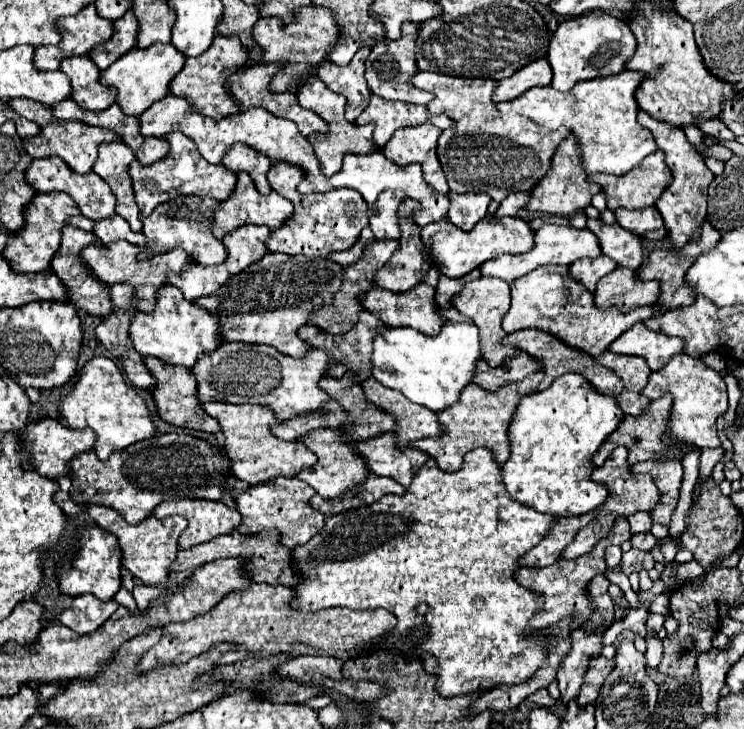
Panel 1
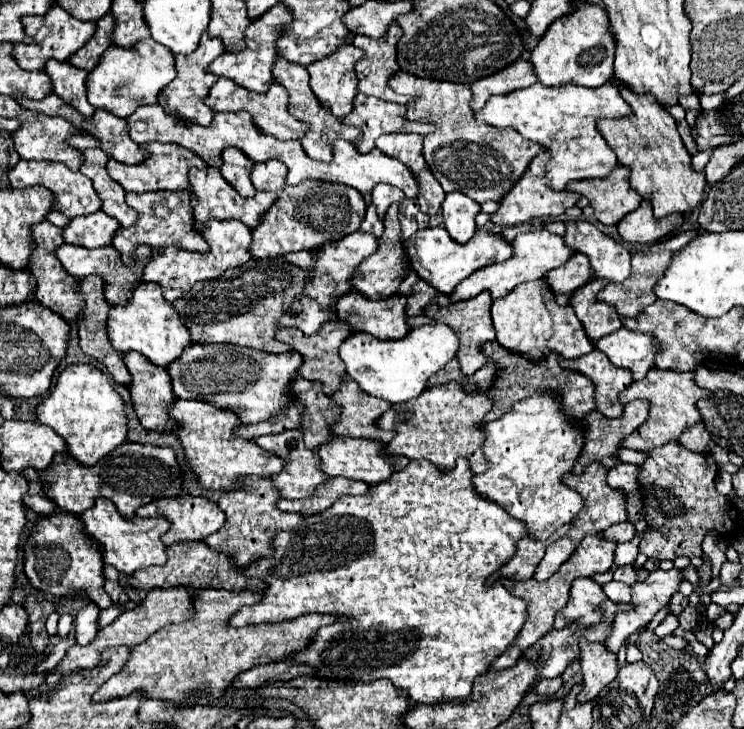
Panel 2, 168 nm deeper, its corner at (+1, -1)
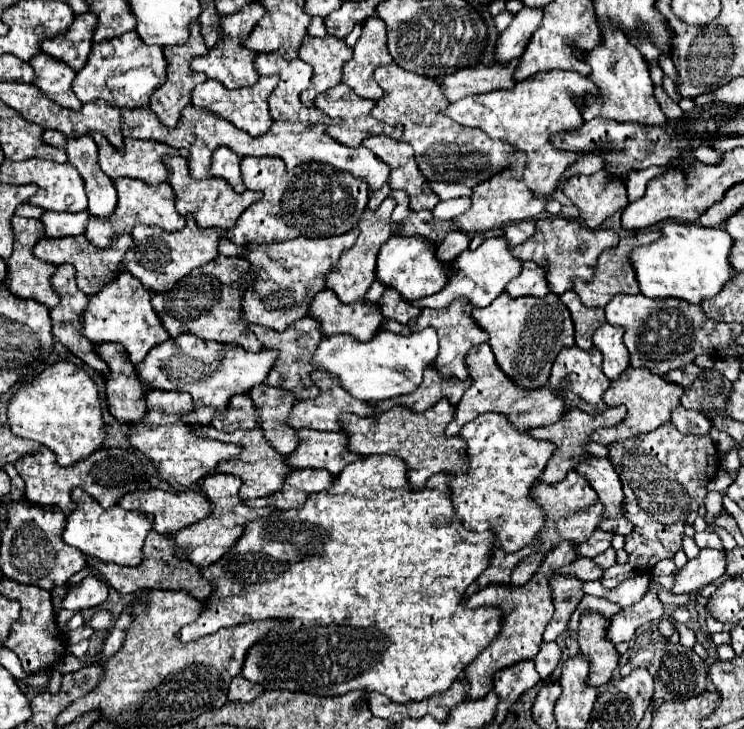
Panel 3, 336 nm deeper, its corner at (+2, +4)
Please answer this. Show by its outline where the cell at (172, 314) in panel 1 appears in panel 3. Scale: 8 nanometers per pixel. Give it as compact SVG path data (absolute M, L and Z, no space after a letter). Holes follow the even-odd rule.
M121 271L109 285L105 285L105 289L101 289L101 293L89 297L89 305L83 313L83 335L93 343L111 341L123 345L129 359L135 365L141 365L153 345L169 339L163 321L151 305L151 295L153 293L149 293L149 289L145 289L137 277L129 275L129 271Z

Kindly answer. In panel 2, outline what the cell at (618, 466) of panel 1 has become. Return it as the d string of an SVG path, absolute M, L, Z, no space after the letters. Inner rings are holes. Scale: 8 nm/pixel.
M594 462L580 476L566 474L562 482L582 494L584 506L578 514L578 526L586 526L590 534L600 534L612 524L626 520L626 498L620 490L612 490L606 484L604 466Z

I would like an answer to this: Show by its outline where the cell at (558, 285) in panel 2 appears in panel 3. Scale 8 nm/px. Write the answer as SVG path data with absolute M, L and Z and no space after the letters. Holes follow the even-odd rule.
M525 261L521 275L515 277L507 285L505 291L511 297L523 297L523 295L545 297L551 293L549 283L547 283L547 273L549 273L549 269L545 265L537 265L535 261Z

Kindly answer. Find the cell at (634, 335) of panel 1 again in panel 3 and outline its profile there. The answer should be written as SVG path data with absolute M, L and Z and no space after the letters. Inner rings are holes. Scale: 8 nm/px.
M603 323L593 335L593 345L603 353L603 373L609 379L621 377L621 373L631 365L629 351L623 345L623 333L621 327Z

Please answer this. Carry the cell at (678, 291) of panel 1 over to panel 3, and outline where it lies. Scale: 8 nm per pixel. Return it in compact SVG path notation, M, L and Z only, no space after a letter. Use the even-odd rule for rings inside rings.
M645 231L645 233L637 233L637 235L631 235L631 237L621 239L615 249L609 249L609 251L601 253L593 281L591 281L591 283L583 283L583 281L577 279L573 291L581 297L581 301L583 301L587 307L605 307L605 305L607 305L615 295L619 295L619 293L637 293L637 291L639 291L639 285L637 285L637 277L635 277L633 263L631 263L629 253L631 253L635 247L653 243L653 241L657 241L657 239L659 239L659 231Z

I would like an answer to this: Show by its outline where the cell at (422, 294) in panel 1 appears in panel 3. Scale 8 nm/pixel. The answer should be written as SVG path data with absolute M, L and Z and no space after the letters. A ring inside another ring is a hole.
M331 289L317 293L309 309L313 309L309 315L321 321L323 335L327 337L349 333L353 337L359 337L359 341L369 341L377 331L381 331L381 325L387 321L387 317L381 313L379 303L341 303Z

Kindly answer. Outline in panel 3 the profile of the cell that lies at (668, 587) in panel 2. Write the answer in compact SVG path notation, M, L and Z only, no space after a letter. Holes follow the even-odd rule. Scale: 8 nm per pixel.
M701 549L699 555L673 573L671 593L691 593L715 583L725 573L725 553L719 549Z

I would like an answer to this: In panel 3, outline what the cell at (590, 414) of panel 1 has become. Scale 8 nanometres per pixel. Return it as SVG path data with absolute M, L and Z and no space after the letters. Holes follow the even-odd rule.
M483 413L481 417L469 421L469 425L465 425L459 435L467 441L467 457L469 457L467 463L469 471L457 473L451 481L453 503L459 513L459 519L473 531L485 531L487 527L493 529L497 535L497 545L501 545L509 553L515 553L525 545L531 545L547 523L547 511L533 499L531 489L557 447L551 441L535 439L529 431L515 429L515 425L511 425L509 417L503 413Z

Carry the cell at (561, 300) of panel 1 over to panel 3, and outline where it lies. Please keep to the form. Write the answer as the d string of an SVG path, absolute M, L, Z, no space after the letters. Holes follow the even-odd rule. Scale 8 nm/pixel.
M501 293L491 305L473 311L475 321L489 333L489 345L495 353L499 367L525 389L541 387L547 383L551 365L563 347L575 345L575 329L569 309L557 295L549 297L509 297Z

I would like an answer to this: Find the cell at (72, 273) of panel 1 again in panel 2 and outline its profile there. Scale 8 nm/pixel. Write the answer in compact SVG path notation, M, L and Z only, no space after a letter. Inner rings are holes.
M42 220L42 222L38 222L38 226L34 226L34 230L30 230L30 232L32 232L32 238L34 238L34 254L30 256L30 266L26 266L26 268L28 268L28 272L32 274L32 278L36 280L34 300L40 302L42 306L50 308L52 312L60 314L64 320L72 320L74 316L78 316L78 314L82 312L82 302L84 302L84 298L82 298L82 294L78 294L78 292L74 290L76 278L70 276L70 274L64 270L64 266L60 264L60 260L56 258L58 246L64 244L64 240L62 240L62 228L50 224L48 220Z

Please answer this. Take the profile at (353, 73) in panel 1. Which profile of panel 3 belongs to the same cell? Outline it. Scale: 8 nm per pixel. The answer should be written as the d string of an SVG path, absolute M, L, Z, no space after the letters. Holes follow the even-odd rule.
M327 35L323 39L309 37L305 45L301 45L299 59L313 67L311 87L301 95L303 105L313 107L315 99L327 89L341 83L343 65L353 57L353 49L345 45L343 39Z

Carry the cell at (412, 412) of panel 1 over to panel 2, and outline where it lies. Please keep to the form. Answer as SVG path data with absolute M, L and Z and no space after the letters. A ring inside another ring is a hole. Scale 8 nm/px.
M342 376L342 384L332 394L332 398L342 410L340 418L330 426L334 436L370 438L380 442L390 442L390 438L394 438L394 432L382 432L376 426L376 420L386 410L390 410L390 402L362 392L358 384L348 376Z

